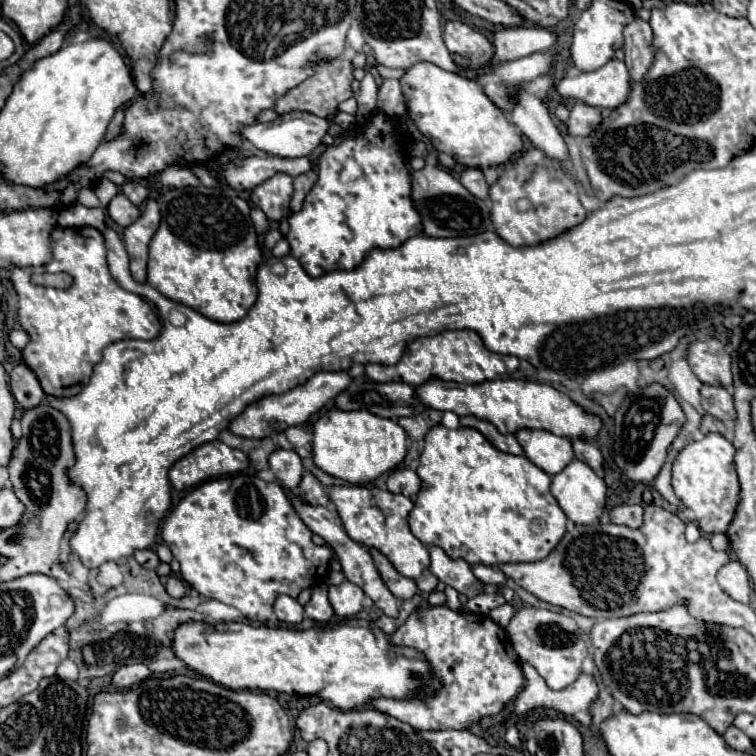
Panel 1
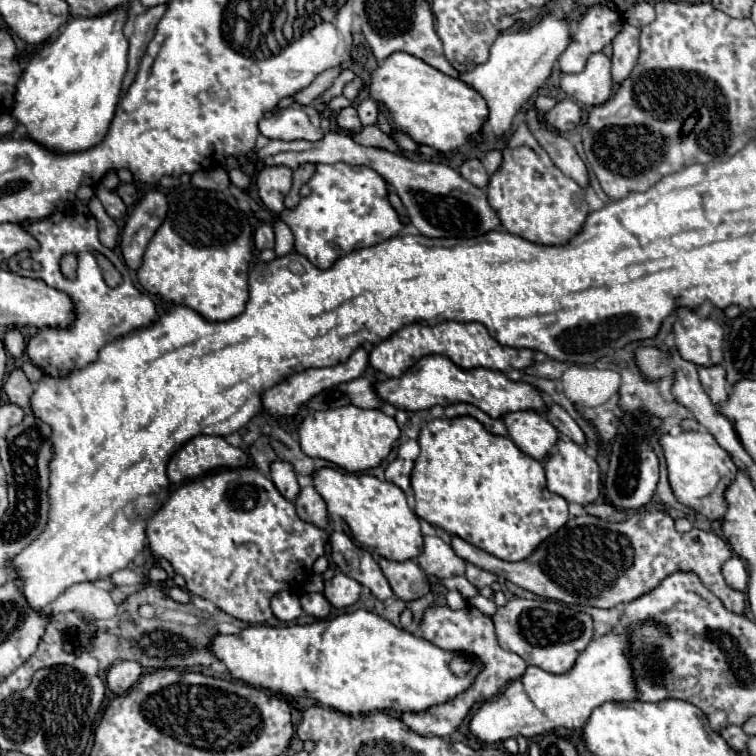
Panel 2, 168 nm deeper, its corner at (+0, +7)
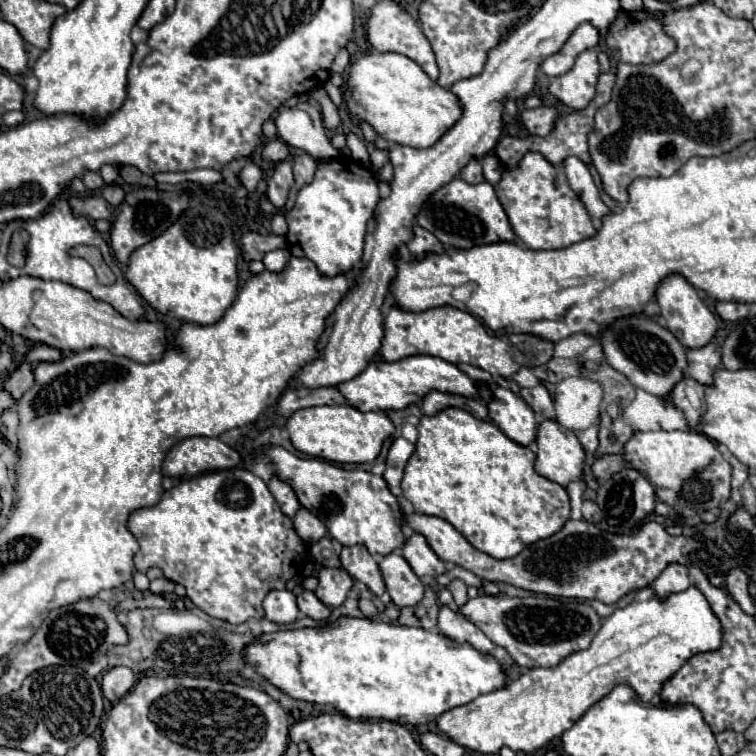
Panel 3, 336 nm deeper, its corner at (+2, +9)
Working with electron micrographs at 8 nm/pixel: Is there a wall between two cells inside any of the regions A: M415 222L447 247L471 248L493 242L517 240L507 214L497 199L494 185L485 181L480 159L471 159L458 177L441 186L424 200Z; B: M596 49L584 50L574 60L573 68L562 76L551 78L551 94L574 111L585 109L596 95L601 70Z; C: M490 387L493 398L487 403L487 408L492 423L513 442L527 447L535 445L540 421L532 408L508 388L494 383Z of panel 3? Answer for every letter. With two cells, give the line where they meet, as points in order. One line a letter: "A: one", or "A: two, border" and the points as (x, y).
A: two, border (458, 176), (470, 183), (484, 181)
B: one
C: one

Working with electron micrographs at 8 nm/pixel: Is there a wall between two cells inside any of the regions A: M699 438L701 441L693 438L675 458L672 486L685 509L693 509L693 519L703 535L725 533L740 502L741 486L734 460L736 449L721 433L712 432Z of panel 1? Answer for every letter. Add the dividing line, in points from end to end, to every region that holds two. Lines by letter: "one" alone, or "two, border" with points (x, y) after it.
A: one

